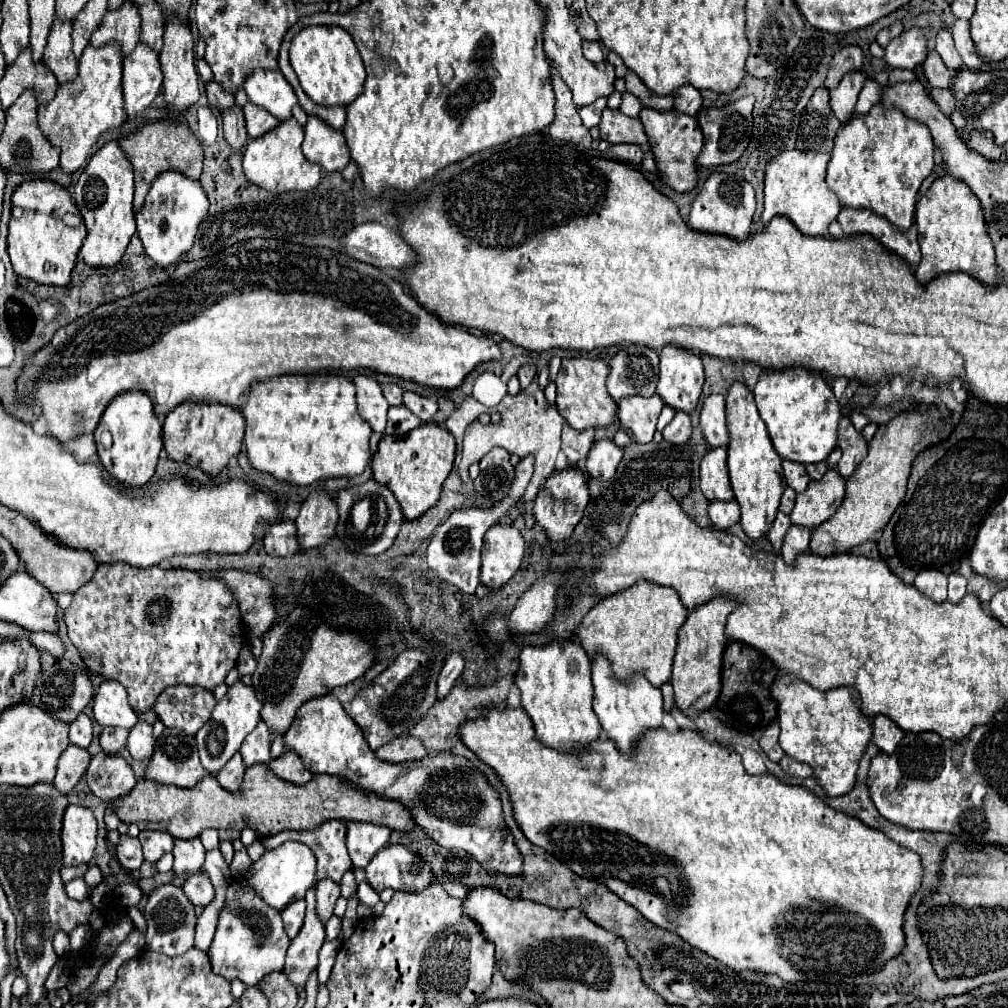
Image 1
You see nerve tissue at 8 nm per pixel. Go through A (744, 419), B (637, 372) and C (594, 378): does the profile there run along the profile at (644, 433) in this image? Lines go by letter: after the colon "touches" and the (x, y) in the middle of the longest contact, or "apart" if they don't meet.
A: apart
B: touches (636, 395)
C: touches (617, 410)

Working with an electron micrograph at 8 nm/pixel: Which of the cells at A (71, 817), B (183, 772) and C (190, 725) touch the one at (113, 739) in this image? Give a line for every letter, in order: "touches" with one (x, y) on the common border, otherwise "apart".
A: apart
B: apart
C: apart

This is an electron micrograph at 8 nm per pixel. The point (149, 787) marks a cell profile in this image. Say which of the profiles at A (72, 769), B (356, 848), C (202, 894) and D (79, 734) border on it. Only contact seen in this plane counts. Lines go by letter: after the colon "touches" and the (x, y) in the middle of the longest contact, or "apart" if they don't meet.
A: apart
B: touches (370, 822)
C: apart
D: apart

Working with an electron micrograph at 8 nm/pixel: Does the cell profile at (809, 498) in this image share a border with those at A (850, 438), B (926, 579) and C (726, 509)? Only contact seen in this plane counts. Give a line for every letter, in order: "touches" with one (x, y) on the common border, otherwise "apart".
A: touches (840, 474)
B: apart
C: apart

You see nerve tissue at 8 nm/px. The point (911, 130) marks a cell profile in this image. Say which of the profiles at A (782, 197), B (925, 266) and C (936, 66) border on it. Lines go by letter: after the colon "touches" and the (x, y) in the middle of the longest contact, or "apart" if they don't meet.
A: touches (827, 185)
B: touches (915, 211)
C: apart

